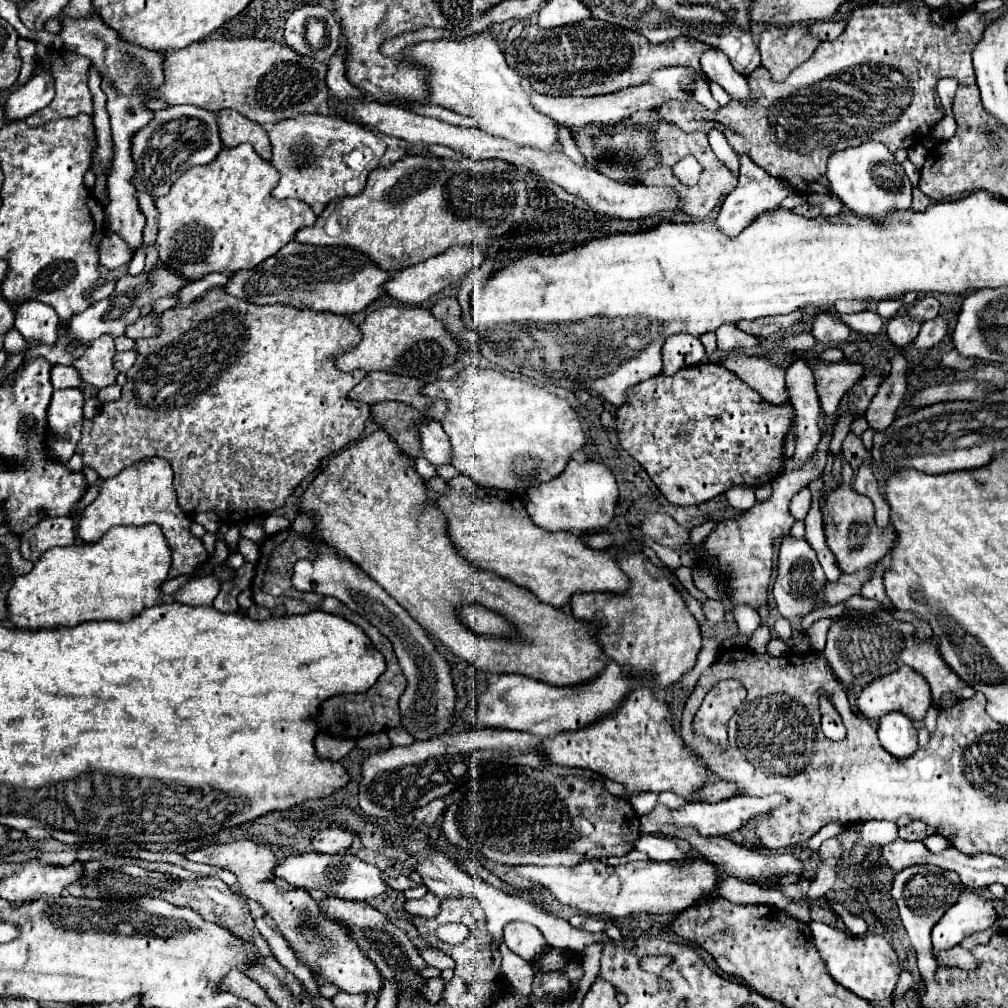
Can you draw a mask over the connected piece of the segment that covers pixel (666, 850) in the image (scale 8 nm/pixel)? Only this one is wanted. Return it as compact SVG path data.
M642 834L640 840L636 842L636 848L646 852L652 860L682 860L682 858L686 858L686 852L674 840L664 838L664 836Z

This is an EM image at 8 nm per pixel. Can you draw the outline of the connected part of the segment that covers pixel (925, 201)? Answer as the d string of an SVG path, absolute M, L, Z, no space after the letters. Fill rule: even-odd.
M914 188L914 200L912 200L912 210L918 210L918 212L924 212L926 208L928 208L928 204L930 204L930 198L924 194L924 192L920 192L918 188Z

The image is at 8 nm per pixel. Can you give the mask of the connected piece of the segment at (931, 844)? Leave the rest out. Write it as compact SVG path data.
M938 834L930 835L929 837L923 840L923 844L932 853L939 853L941 850L944 850L949 846L948 840Z

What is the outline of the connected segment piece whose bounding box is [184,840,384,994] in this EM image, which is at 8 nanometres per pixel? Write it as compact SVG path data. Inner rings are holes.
M238 840L232 844L214 844L214 846L206 846L202 850L186 852L184 858L192 860L192 862L212 864L218 868L228 868L230 872L234 872L238 876L240 894L260 902L266 908L268 916L274 920L274 928L288 940L288 944L296 952L296 956L302 962L306 962L310 968L322 972L326 982L340 986L340 990L348 992L348 994L364 994L364 992L378 994L380 992L384 980L382 980L378 968L348 938L342 924L328 920L318 910L318 902L308 892L304 892L304 890L286 892L286 890L280 890L276 884L266 882L268 878L274 876L272 870L274 870L274 864L278 864L276 856L268 848L252 844L250 840Z

